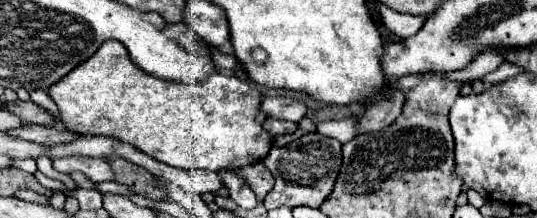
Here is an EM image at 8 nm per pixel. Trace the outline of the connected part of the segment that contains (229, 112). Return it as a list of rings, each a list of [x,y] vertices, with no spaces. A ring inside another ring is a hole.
[[[106,41],[88,61],[72,69],[72,75],[68,73],[60,85],[52,85],[48,93],[56,101],[66,129],[80,135],[114,135],[116,139],[126,141],[142,153],[172,167],[206,171],[218,171],[224,167],[240,169],[264,161],[272,147],[272,135],[264,129],[266,113],[260,109],[262,93],[256,87],[240,81],[234,75],[224,75],[218,71],[214,71],[208,81],[200,81],[196,85],[154,77],[142,71],[130,59],[120,41]]]

